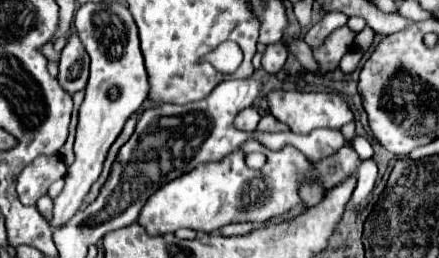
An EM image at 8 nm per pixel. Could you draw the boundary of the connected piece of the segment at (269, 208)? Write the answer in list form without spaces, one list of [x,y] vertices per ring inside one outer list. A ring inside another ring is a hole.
[[[247,140],[239,152],[231,152],[231,156],[217,160],[215,164],[201,164],[187,176],[179,176],[179,180],[159,188],[159,192],[155,192],[143,206],[137,222],[151,236],[175,232],[179,228],[213,232],[231,222],[265,222],[269,218],[287,214],[291,208],[303,202],[299,196],[301,182],[317,180],[325,190],[331,190],[343,180],[355,176],[357,164],[359,156],[351,146],[343,146],[339,152],[319,162],[311,162],[291,144],[283,146],[283,150],[269,150],[263,144],[257,144],[257,140]],[[249,152],[263,152],[267,156],[267,162],[261,170],[253,170],[245,164],[245,154]]]

